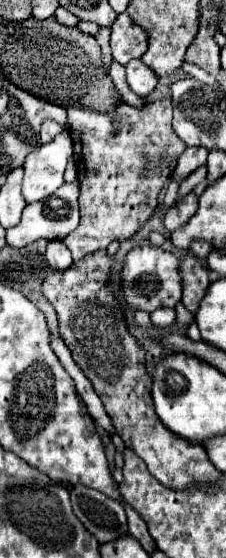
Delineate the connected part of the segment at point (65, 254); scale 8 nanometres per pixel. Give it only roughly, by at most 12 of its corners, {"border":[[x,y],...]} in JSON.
{"border":[[51,241],[45,253],[49,267],[67,269],[73,259],[63,241]]}

